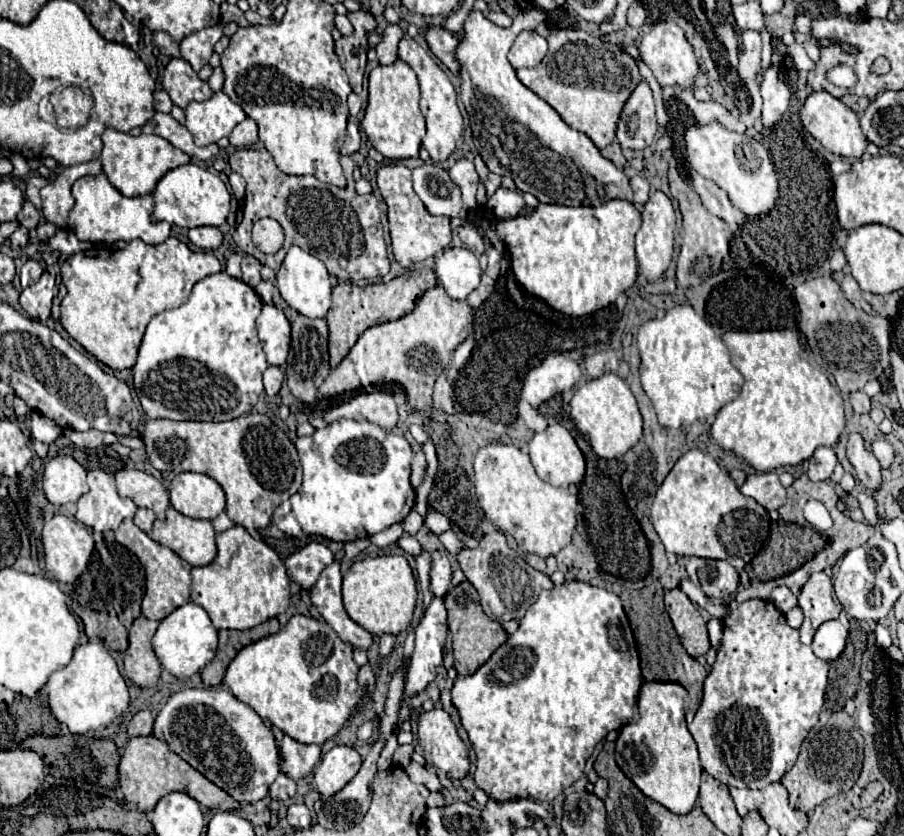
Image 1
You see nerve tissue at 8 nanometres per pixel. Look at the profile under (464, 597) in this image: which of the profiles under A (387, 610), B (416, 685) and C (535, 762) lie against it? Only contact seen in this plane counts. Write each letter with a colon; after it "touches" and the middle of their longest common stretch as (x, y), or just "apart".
A: apart
B: touches (446, 618)
C: touches (486, 660)

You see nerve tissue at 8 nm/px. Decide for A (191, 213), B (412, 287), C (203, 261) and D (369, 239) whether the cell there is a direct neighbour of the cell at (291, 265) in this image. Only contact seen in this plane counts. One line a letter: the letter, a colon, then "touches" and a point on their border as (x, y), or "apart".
A: apart
B: touches (330, 304)
C: apart
D: touches (309, 252)

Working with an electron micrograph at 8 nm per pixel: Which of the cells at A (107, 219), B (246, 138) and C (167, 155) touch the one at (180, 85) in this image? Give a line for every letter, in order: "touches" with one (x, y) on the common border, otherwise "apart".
A: apart
B: apart
C: apart

